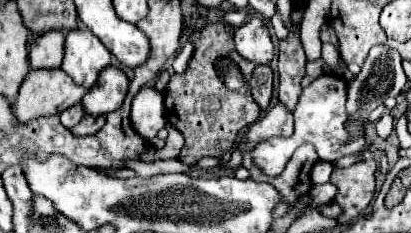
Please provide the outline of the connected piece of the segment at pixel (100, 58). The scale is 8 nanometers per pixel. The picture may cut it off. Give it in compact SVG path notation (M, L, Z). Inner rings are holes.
M83 25L69 31L65 37L65 57L61 69L85 89L91 89L97 83L101 69L111 63L111 51L91 35Z

